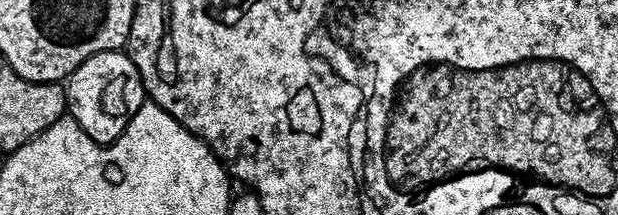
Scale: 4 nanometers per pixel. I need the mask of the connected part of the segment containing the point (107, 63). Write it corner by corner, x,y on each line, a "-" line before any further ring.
121,49
89,56
65,81
68,116
73,117
84,133
100,145
109,145
122,134
146,97
141,72
128,52

